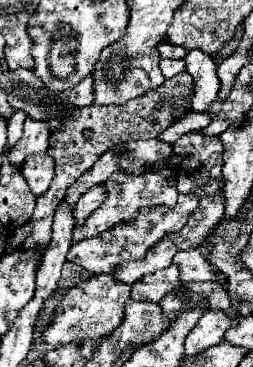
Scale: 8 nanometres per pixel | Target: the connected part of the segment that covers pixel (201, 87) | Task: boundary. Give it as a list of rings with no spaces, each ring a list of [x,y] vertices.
[[[188,51],[184,61],[186,61],[186,71],[194,79],[192,111],[204,113],[218,99],[220,79],[216,75],[216,65],[208,55],[202,55],[202,51]]]

